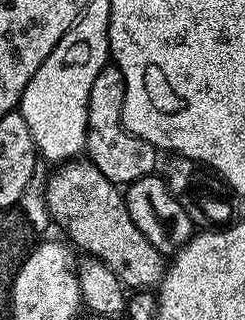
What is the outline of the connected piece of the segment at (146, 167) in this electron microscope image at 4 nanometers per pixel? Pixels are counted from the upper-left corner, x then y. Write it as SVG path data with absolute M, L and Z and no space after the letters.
M110 63L95 75L95 83L91 83L91 95L87 99L87 135L85 136L85 153L111 183L118 187L128 187L133 181L151 176L157 168L159 150L147 139L139 139L139 135L131 135L125 129L121 116L123 115L123 99L125 98L125 80Z

